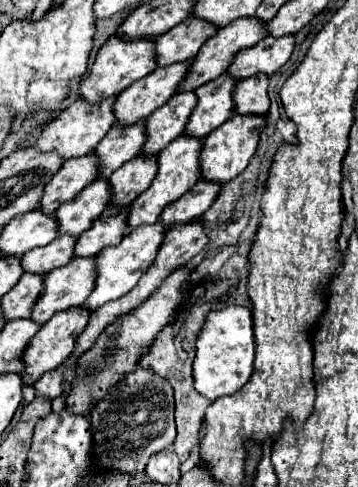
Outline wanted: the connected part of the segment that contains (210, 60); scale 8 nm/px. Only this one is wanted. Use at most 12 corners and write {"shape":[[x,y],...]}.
{"shape":[[257,16],[219,28],[195,56],[179,90],[221,76],[241,48],[267,36]]}

